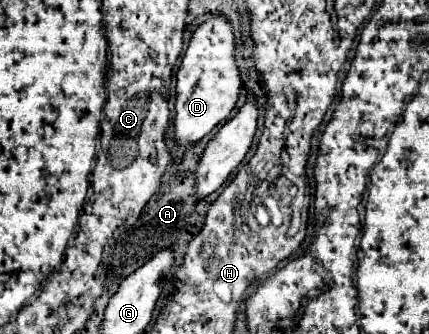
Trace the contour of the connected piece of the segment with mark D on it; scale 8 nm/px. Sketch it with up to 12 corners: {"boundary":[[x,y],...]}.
{"boundary":[[226,18],[194,30],[176,72],[174,140],[200,142],[238,100]]}

